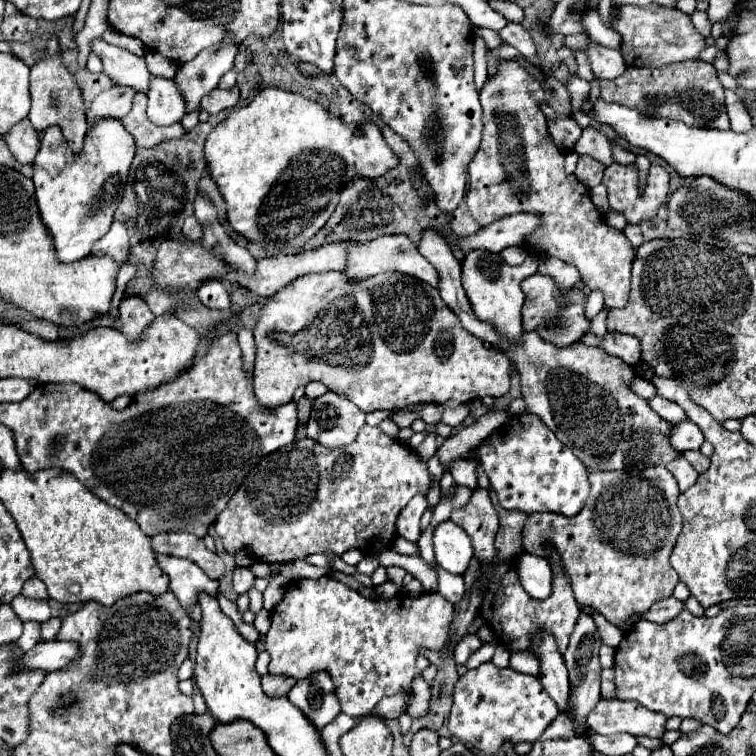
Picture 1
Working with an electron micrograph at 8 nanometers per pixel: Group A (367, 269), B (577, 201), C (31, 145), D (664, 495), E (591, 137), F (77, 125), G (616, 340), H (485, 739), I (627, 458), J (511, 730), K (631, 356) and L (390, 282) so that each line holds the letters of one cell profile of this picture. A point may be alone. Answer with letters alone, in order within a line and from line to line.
A
B
C
D
E
F
G K
H J
I
L

